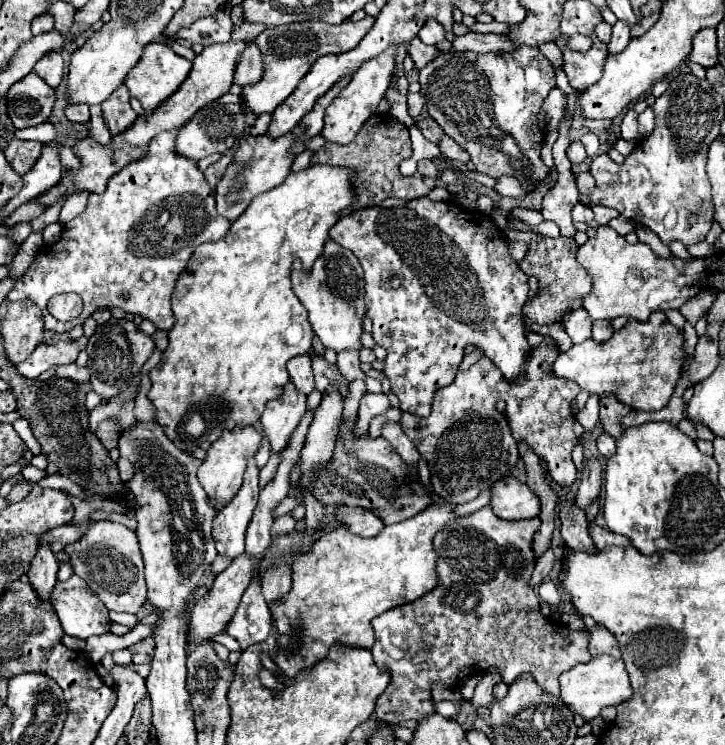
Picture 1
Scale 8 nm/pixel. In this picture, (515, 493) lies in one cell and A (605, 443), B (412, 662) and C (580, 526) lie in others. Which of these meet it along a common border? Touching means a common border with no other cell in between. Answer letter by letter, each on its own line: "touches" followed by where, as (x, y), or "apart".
A: apart
B: touches (509, 519)
C: apart

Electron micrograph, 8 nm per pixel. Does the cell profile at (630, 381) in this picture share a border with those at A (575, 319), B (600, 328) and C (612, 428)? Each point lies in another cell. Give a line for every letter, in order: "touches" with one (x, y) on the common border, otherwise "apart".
A: touches (582, 341)
B: touches (602, 341)
C: touches (617, 399)

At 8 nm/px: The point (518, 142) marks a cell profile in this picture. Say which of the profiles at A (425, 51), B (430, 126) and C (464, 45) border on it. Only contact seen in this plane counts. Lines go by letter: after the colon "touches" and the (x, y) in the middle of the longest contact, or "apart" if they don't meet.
A: touches (429, 62)
B: touches (438, 124)
C: touches (483, 53)

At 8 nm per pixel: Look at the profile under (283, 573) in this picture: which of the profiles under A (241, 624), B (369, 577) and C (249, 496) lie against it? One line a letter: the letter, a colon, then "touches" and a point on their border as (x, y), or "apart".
A: touches (261, 589)
B: touches (289, 588)
C: apart

